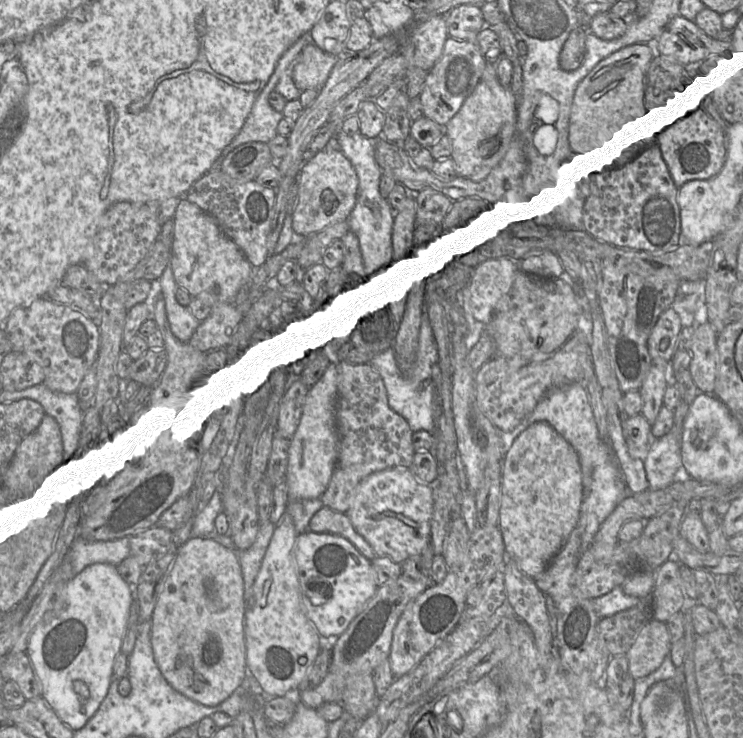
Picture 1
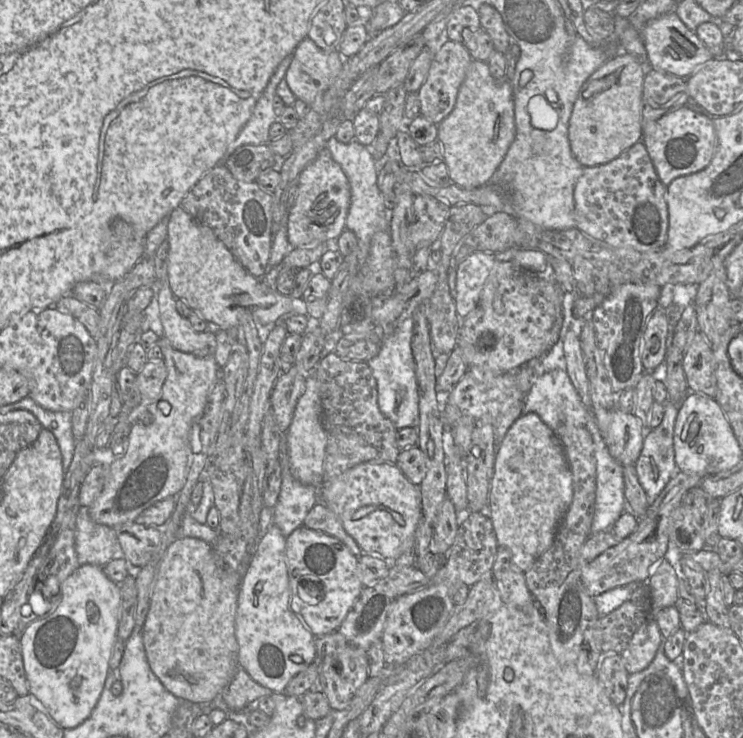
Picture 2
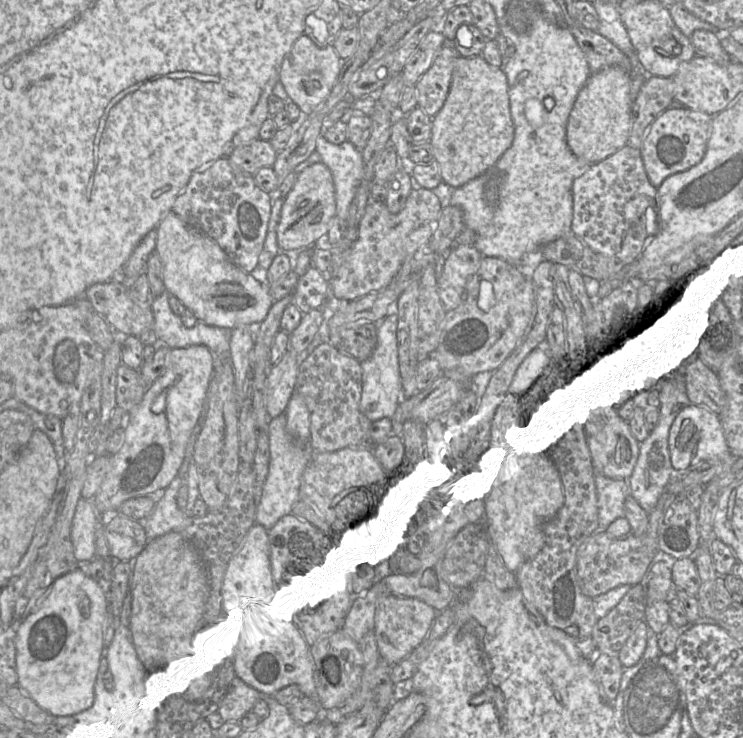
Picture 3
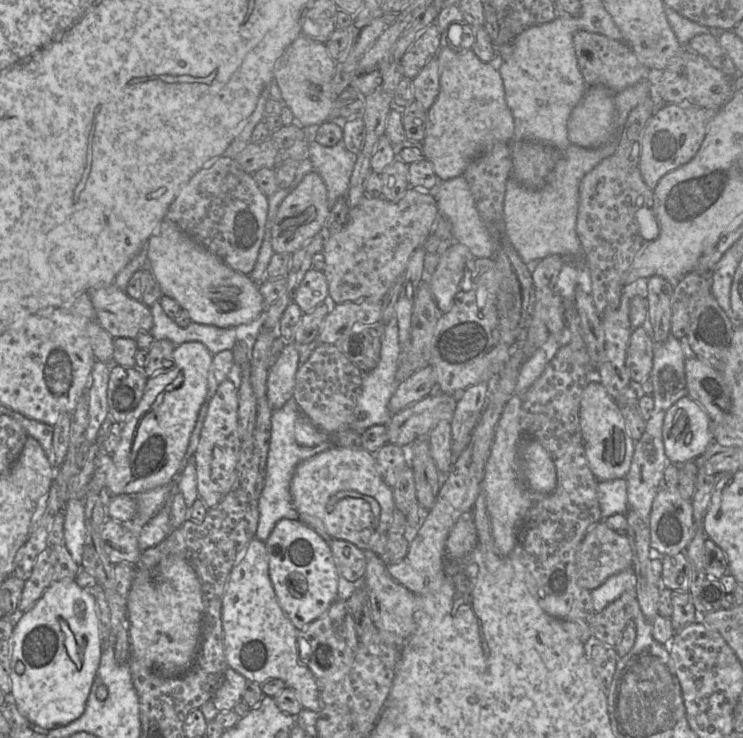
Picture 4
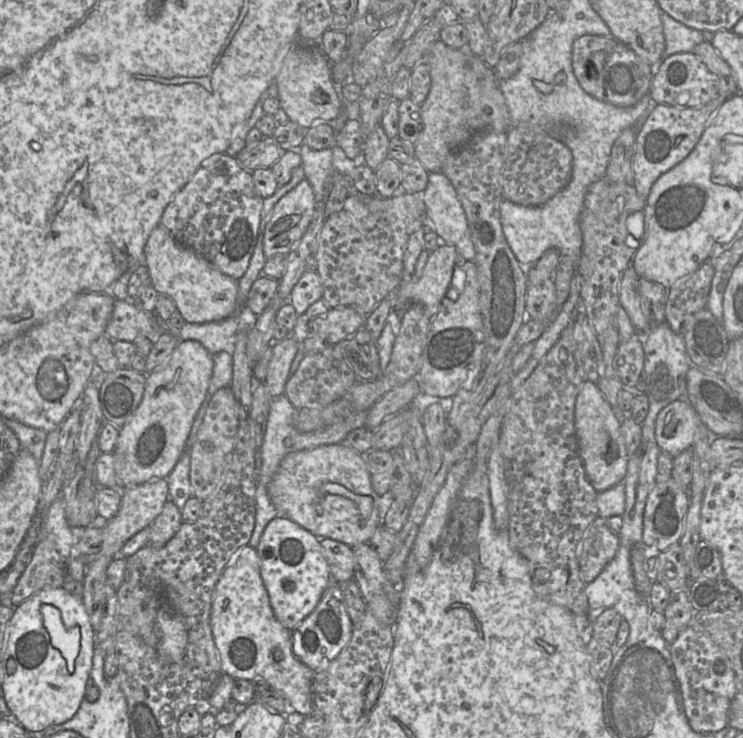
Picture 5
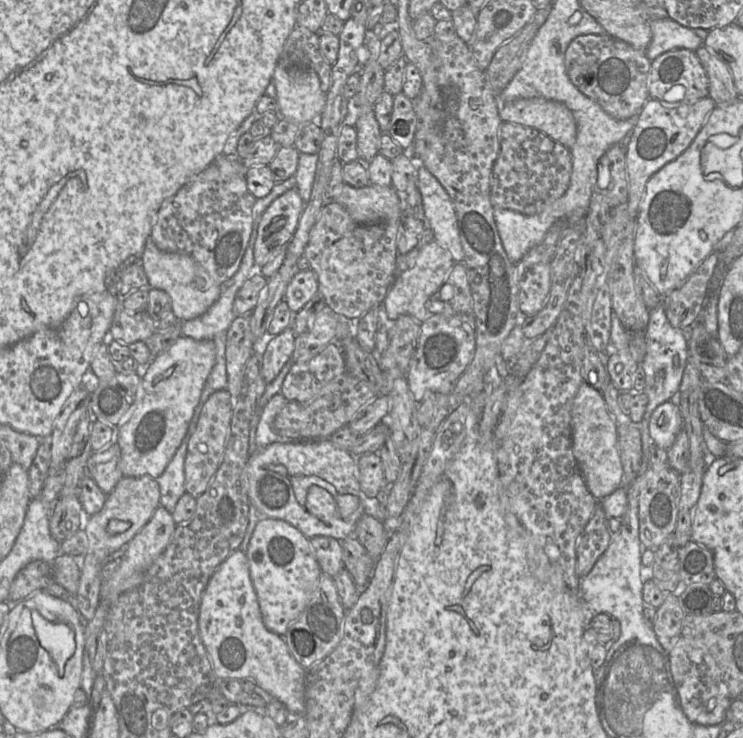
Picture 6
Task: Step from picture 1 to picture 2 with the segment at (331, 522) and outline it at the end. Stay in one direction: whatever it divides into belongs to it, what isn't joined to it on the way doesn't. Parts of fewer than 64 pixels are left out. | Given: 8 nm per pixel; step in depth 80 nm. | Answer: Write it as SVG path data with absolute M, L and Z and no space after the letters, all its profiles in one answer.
M320 501L306 515L304 526L339 539L356 556L363 553L355 540L345 531L340 518Z

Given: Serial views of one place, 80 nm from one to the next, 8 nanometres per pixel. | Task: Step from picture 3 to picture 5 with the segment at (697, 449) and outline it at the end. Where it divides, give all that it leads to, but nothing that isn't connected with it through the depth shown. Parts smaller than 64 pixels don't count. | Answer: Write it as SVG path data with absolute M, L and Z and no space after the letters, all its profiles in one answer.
M686 398L676 400L662 409L655 425L655 437L661 453L675 457L691 449L700 423L696 410Z

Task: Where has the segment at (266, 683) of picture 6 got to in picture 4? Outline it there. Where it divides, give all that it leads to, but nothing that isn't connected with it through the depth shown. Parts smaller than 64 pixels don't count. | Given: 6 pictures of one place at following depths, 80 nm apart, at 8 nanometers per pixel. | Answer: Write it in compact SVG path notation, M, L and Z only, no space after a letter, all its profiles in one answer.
M253 538L231 570L222 600L222 624L227 663L249 681L258 684L269 679L280 679L293 689L304 709L319 712L323 701L313 673L302 663L298 653L298 629L280 608L269 577L268 555L265 542Z

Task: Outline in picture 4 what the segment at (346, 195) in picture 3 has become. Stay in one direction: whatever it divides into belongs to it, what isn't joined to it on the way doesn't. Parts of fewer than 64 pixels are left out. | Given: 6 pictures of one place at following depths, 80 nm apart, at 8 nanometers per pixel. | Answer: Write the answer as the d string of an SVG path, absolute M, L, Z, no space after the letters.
M303 127L308 135L309 159L313 170L323 179L328 193L329 207L348 192L350 178L357 155L346 149L343 141L332 147L322 146L314 140L317 127Z

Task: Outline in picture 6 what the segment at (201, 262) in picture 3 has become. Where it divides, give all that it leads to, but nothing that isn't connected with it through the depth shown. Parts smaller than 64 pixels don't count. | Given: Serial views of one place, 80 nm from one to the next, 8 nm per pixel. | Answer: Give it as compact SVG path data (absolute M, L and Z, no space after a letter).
M150 236L146 240L141 263L149 286L163 290L169 295L172 303L171 310L180 321L201 316L220 297L221 284L212 278L203 266L187 254L160 250Z

